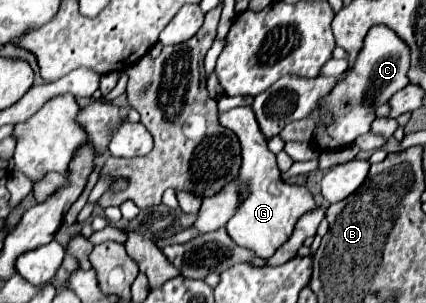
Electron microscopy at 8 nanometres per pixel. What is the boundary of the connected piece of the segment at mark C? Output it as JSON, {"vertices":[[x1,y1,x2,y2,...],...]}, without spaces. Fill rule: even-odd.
{"vertices":[[374,25,366,39,362,49,356,55,356,61,352,67,346,69,344,79,340,79,328,95,324,95,318,103,318,107,308,115,314,123,314,141,316,145,324,149,340,149,344,145,350,145,358,135,364,135,370,131,372,121,376,119,376,107,390,101,394,93,404,89,410,69,410,47,406,41,402,41,390,27,386,25],[324,113,332,115,332,123,324,125]]}

